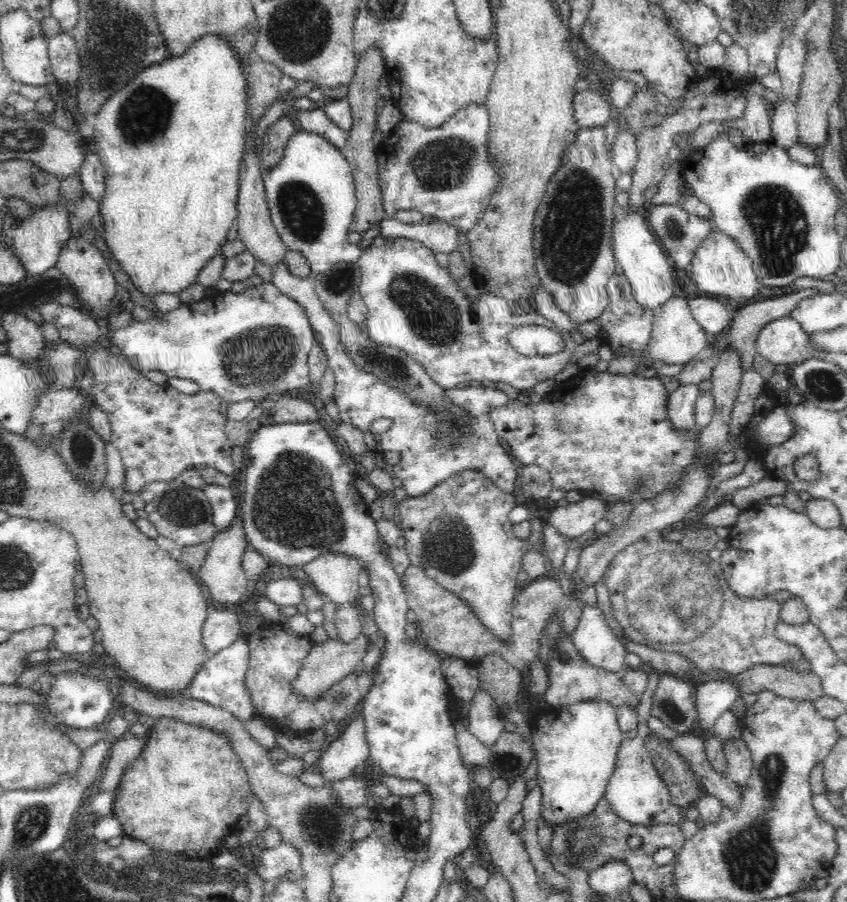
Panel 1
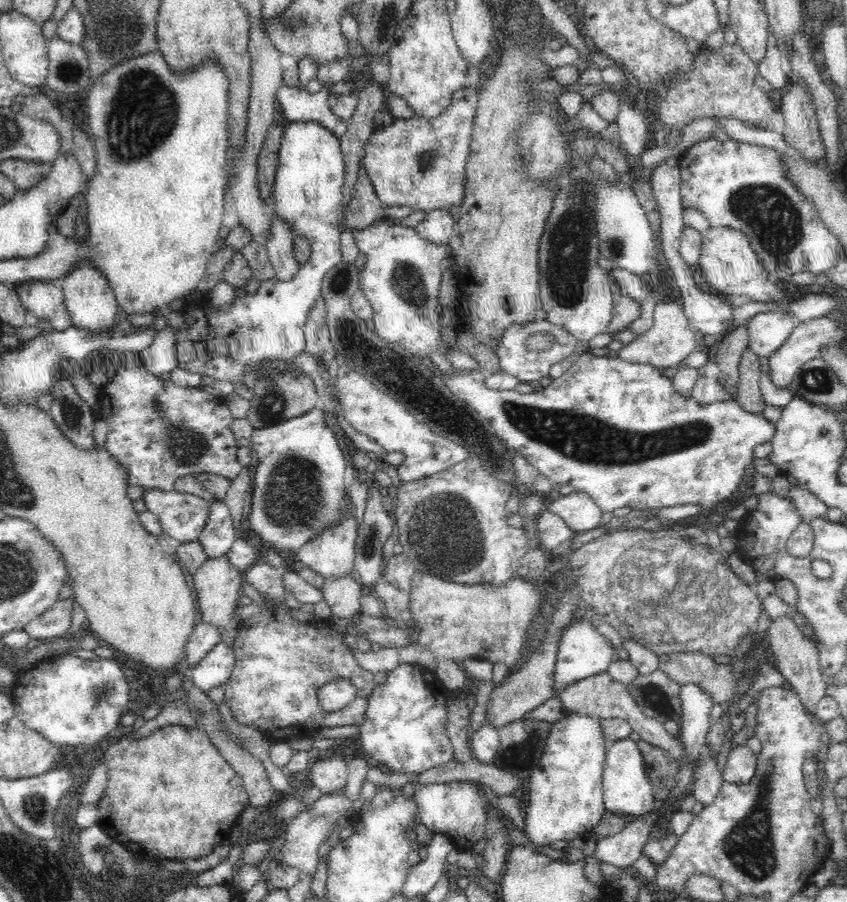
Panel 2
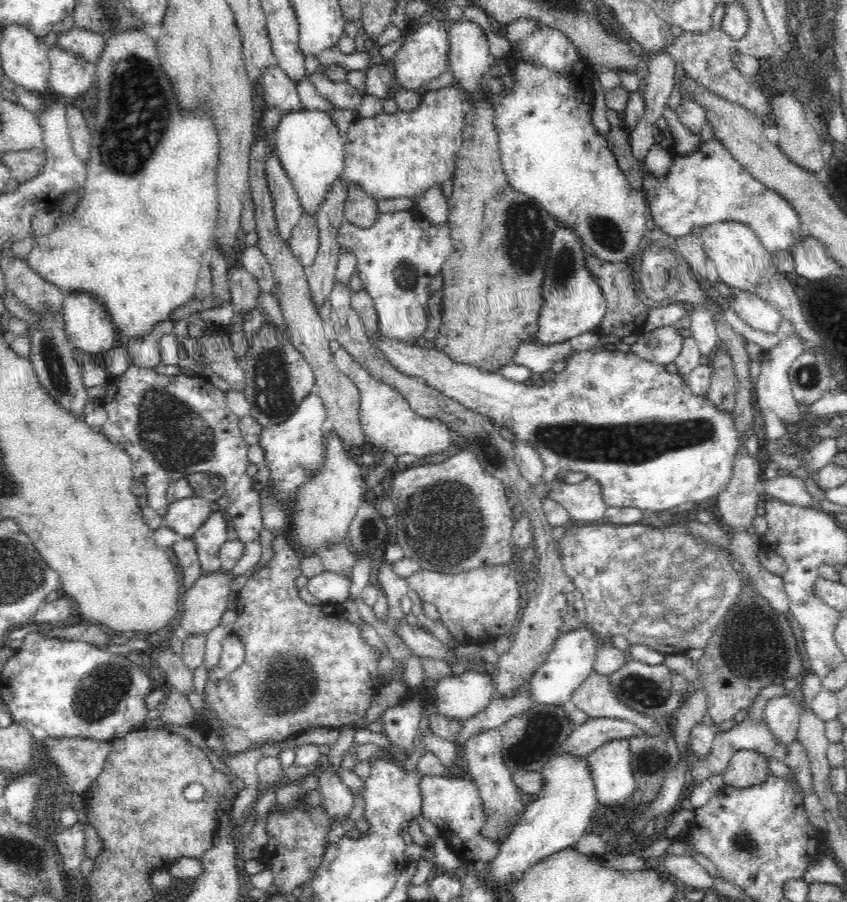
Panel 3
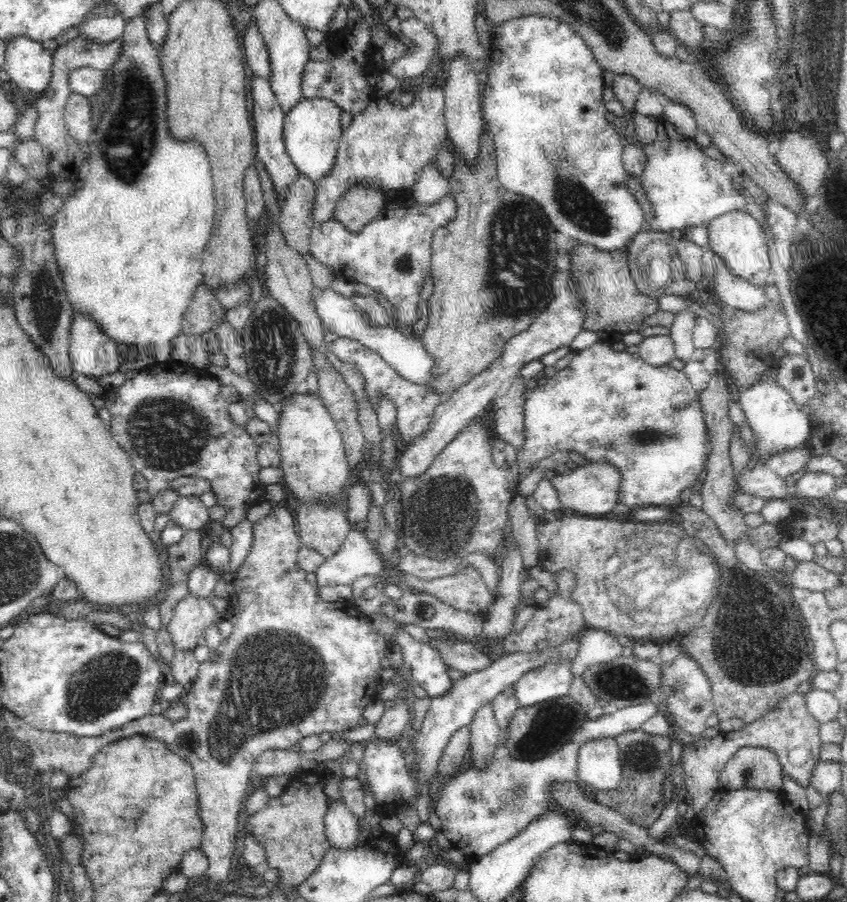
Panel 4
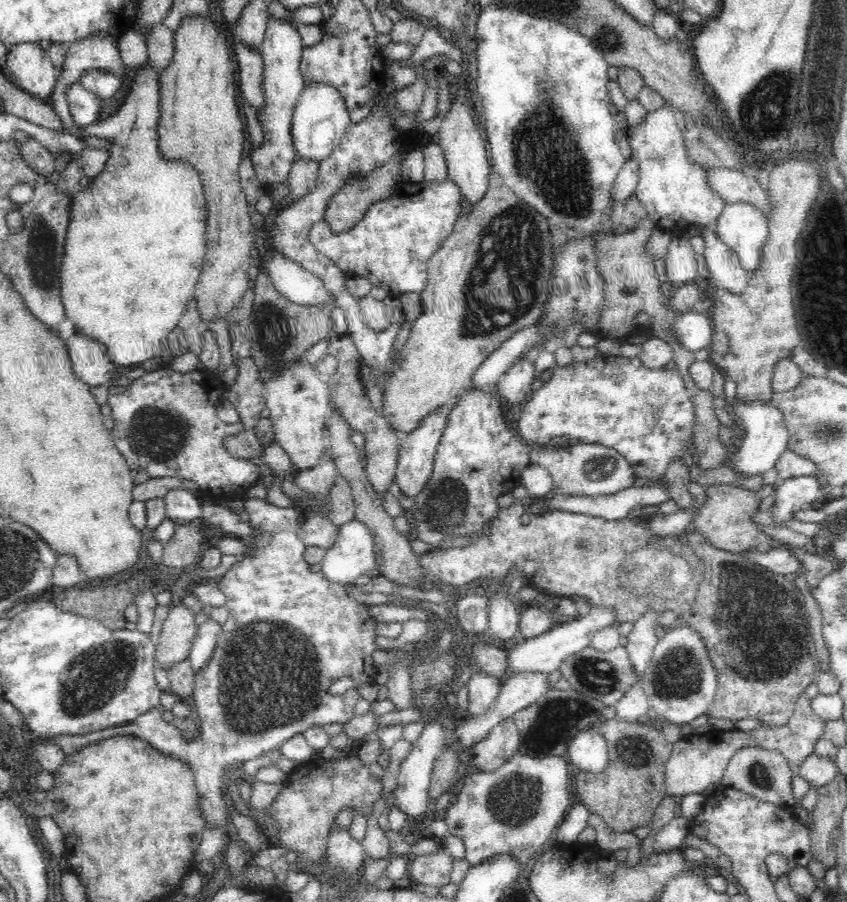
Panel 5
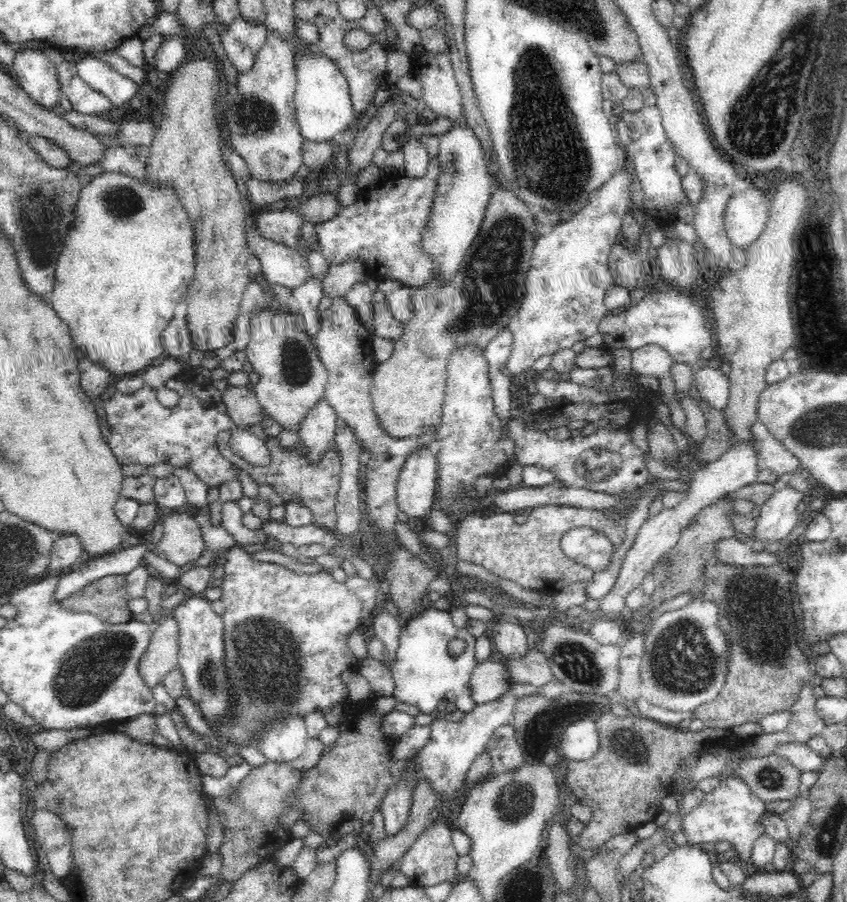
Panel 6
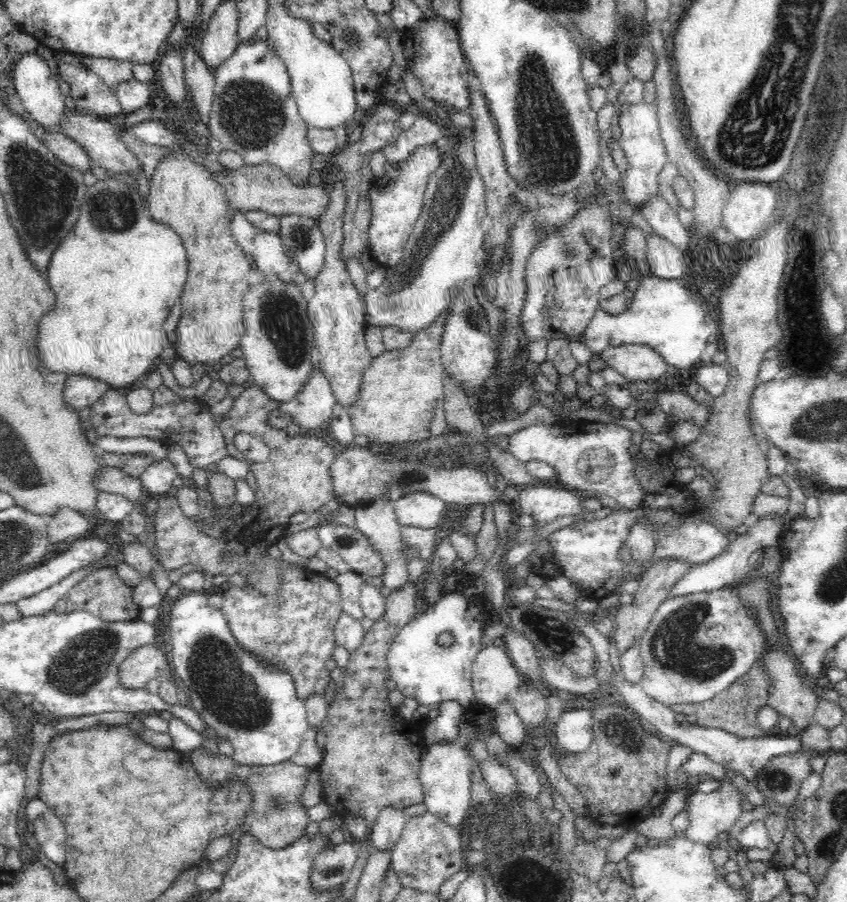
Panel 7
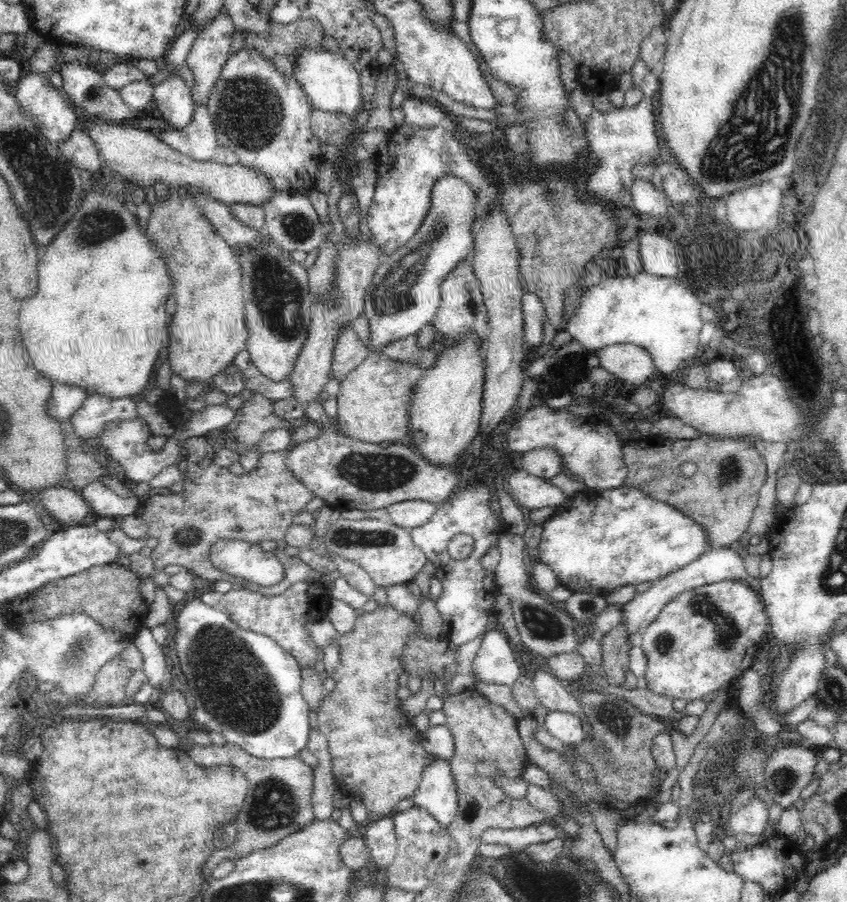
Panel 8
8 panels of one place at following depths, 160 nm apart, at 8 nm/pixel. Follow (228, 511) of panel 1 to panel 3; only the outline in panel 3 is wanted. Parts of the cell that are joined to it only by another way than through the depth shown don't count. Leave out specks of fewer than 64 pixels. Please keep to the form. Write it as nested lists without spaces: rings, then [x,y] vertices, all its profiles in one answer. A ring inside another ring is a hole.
[[[224,510],[214,511],[192,536],[197,546],[199,566],[202,567],[200,575],[210,575],[221,568],[218,552],[229,539],[226,522]]]

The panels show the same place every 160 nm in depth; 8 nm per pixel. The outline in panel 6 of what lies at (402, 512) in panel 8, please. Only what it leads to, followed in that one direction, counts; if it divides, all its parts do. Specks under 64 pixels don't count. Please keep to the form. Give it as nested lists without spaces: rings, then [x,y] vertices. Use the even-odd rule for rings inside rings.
[[[428,447],[415,450],[404,461],[399,472],[397,482],[398,508],[405,512],[409,518],[418,520],[428,519],[430,509],[435,507],[435,490],[437,487],[437,455],[431,452]]]

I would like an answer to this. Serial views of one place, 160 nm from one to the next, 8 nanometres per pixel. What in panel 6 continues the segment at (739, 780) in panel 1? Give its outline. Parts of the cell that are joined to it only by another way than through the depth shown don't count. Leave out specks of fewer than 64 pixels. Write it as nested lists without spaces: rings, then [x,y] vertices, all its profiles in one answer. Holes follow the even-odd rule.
[[[772,754],[759,758],[744,757],[731,768],[752,793],[764,803],[787,801],[799,796],[803,789],[800,783],[801,772],[786,758]]]

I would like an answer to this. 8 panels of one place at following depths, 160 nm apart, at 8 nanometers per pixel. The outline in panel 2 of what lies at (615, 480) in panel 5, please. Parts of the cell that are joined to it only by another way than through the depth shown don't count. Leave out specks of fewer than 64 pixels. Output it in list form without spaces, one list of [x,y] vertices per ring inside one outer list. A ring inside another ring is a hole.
[[[581,490],[551,499],[545,508],[555,512],[575,534],[602,526],[602,509],[594,502],[592,496]]]

